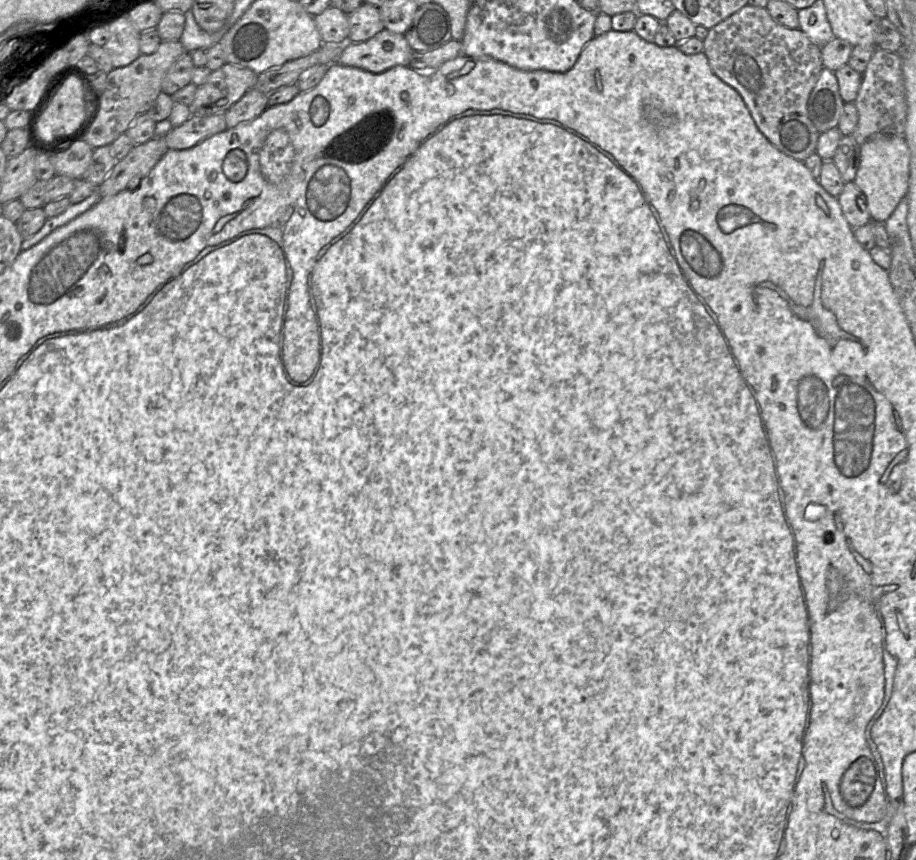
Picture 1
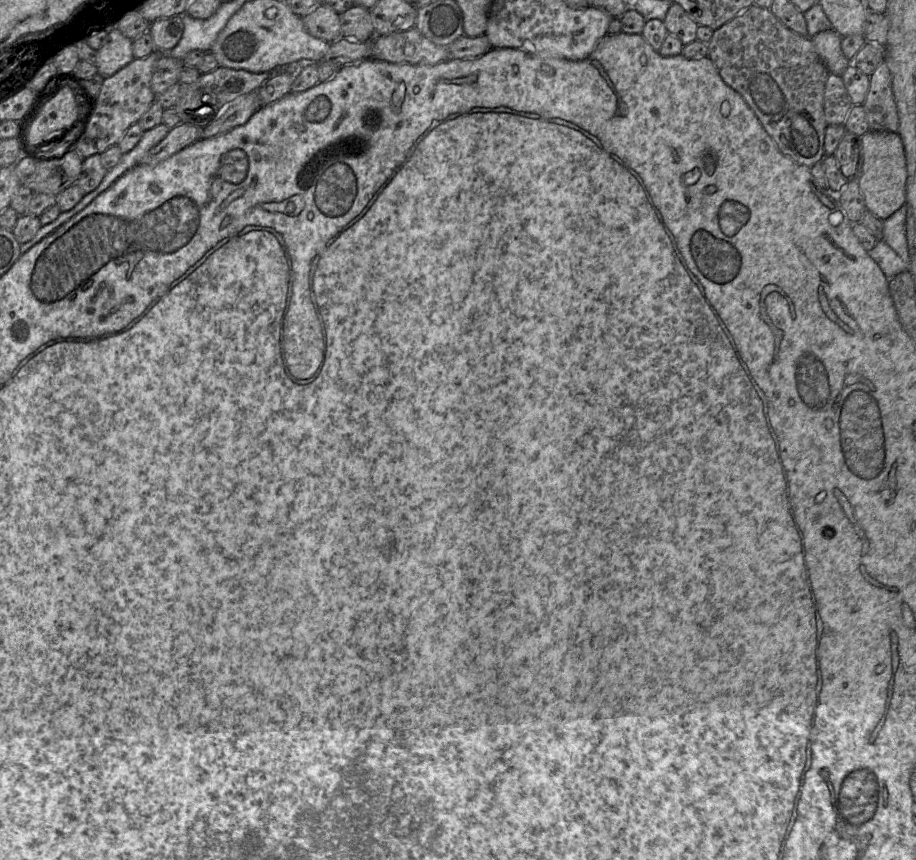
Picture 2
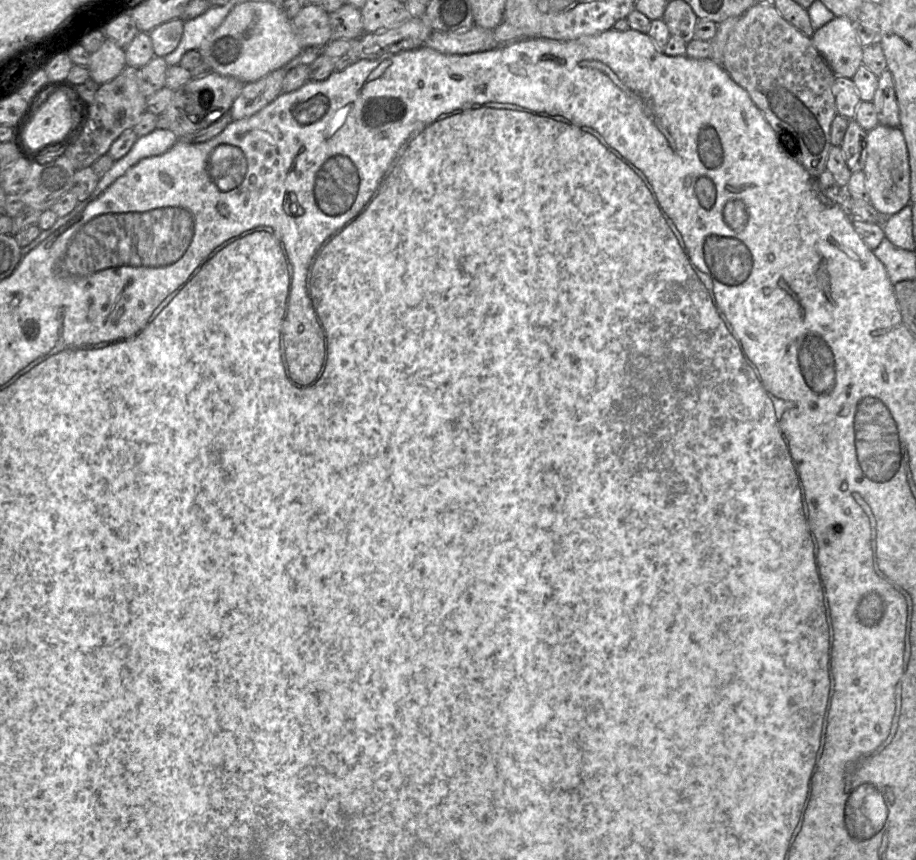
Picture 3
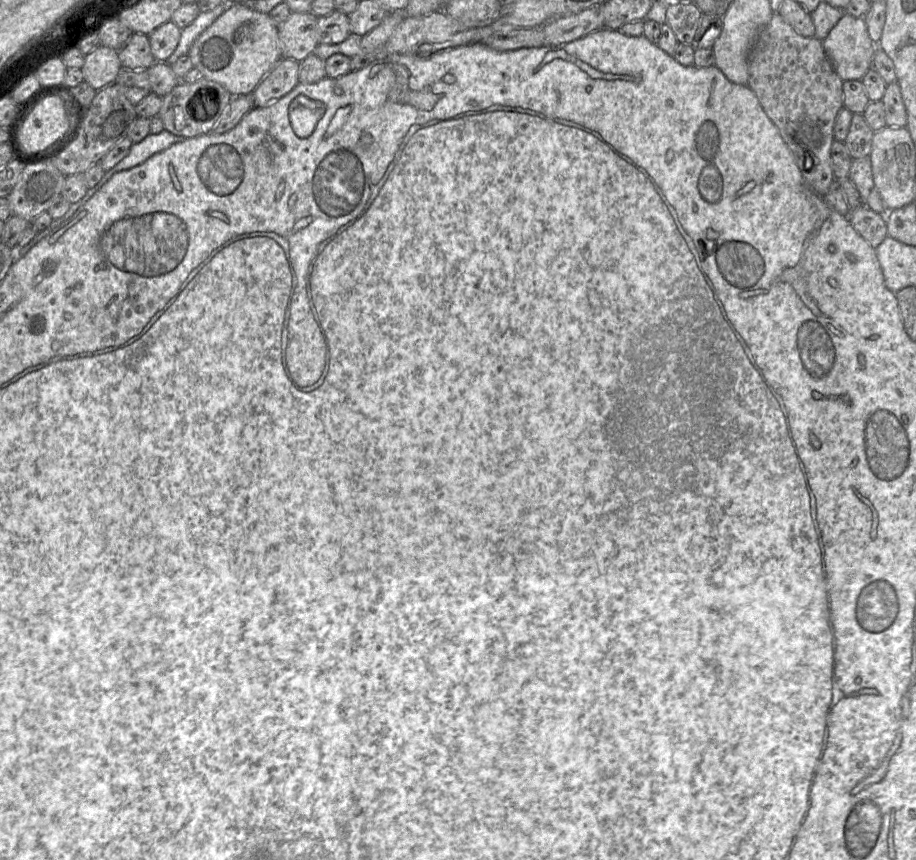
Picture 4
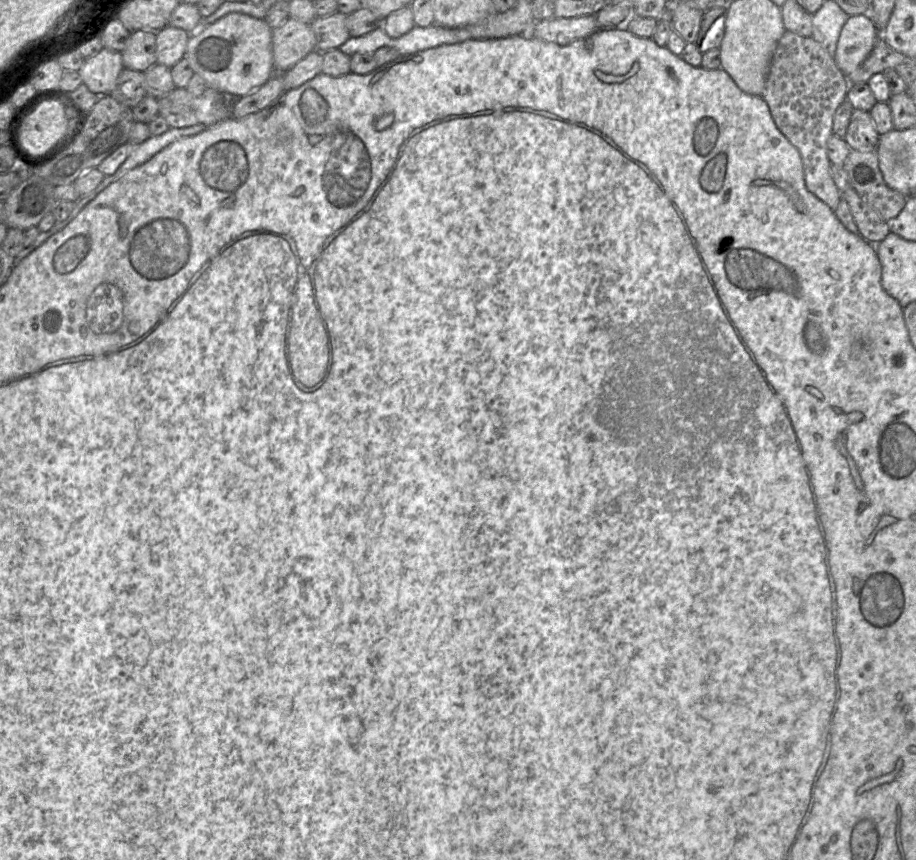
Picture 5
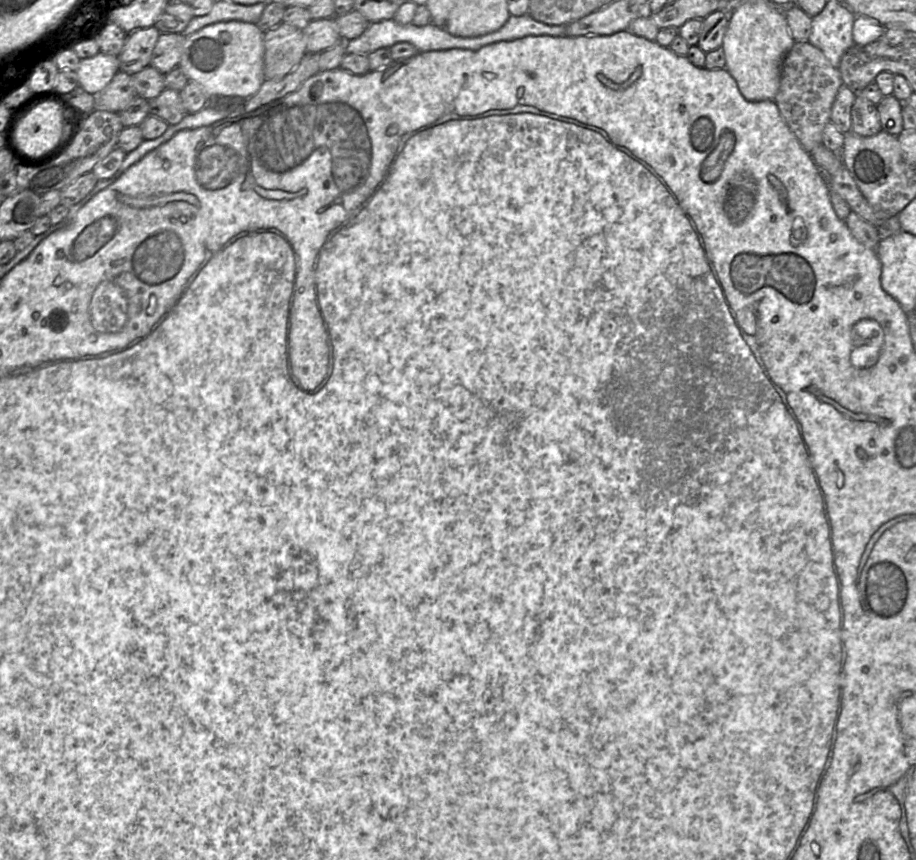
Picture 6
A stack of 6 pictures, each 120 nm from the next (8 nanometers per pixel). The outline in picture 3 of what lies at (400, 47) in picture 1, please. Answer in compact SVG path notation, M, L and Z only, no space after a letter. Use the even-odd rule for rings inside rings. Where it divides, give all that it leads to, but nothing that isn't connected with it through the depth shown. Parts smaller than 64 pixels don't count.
M478 26L455 33L432 32L424 45L442 54L471 54L495 49L493 30Z

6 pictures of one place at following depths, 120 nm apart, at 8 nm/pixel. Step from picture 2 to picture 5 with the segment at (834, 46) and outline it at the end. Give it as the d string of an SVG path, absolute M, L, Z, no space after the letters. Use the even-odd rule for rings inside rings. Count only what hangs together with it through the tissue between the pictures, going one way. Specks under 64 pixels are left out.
M851 15L845 22L834 54L838 68L845 76L853 73L868 57L880 35L867 15Z

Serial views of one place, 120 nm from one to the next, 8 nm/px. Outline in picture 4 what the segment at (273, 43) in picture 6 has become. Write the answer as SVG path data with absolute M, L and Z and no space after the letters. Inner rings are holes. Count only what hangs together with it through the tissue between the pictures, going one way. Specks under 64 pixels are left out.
M292 12L288 19L278 26L283 58L301 62L314 53L319 44L317 21L318 17L312 12Z

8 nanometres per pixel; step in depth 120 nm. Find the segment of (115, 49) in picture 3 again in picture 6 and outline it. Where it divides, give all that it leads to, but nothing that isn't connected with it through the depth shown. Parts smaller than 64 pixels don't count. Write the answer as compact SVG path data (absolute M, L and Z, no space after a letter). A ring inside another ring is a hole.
M98 52L79 61L76 73L78 85L92 95L98 95L119 71L118 55Z

